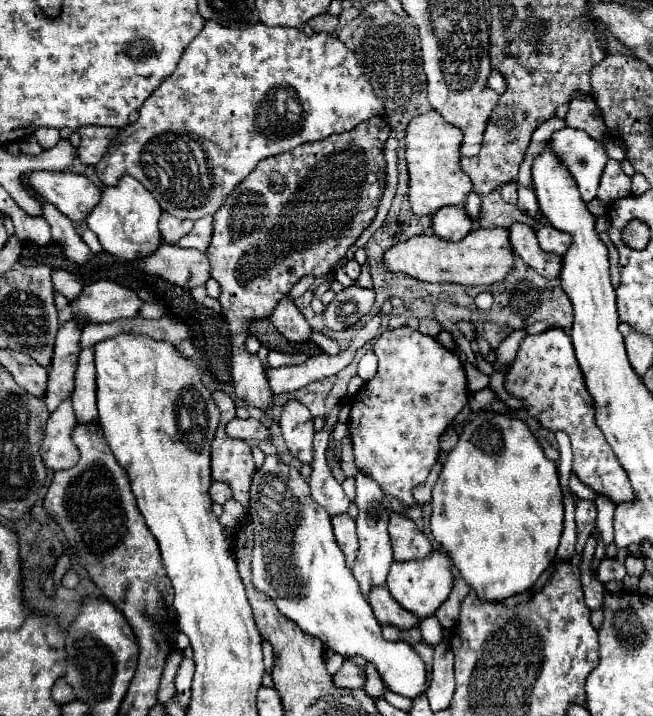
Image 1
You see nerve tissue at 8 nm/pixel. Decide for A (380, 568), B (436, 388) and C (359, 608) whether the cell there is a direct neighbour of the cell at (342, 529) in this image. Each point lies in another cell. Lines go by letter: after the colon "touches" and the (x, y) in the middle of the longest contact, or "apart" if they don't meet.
A: touches (358, 542)
B: apart
C: touches (337, 543)

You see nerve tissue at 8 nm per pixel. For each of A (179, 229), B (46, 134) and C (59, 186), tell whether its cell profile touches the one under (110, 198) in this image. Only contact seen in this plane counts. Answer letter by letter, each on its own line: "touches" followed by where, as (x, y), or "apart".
A: touches (159, 228)
B: apart
C: touches (94, 205)

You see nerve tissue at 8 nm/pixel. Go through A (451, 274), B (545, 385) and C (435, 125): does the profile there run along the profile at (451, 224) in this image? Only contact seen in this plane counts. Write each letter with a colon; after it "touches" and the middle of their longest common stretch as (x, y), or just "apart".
A: touches (453, 241)
B: apart
C: touches (447, 205)

